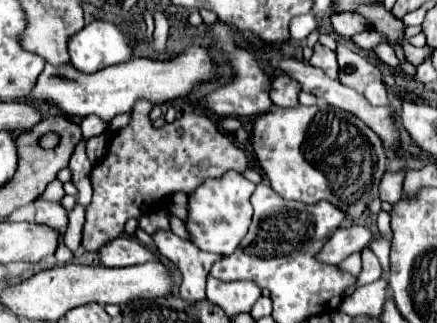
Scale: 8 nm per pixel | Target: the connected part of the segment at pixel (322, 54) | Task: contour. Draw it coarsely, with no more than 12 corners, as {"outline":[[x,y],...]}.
{"outline":[[321,46],[313,48],[309,64],[337,78],[337,54]]}

